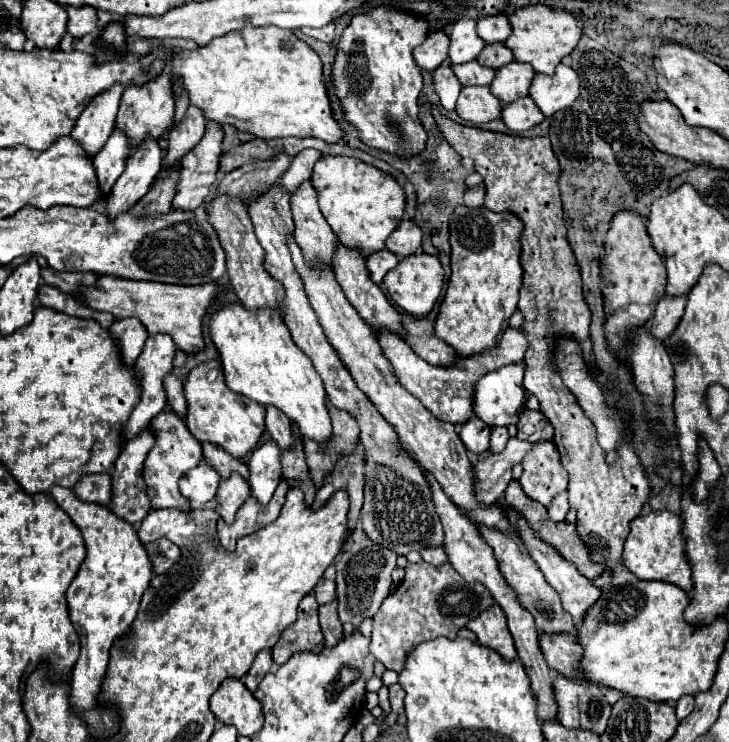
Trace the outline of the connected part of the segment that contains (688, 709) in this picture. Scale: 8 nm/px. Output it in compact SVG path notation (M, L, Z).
M684 695L684 697L678 699L676 717L678 717L678 719L684 719L684 717L688 717L688 715L692 713L692 709L694 709L694 697L692 697L692 695Z

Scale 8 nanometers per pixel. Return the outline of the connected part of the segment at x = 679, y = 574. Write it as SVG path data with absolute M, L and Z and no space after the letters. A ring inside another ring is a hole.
M652 511L640 515L630 523L630 535L624 541L624 565L638 579L670 581L684 591L692 593L692 565L686 559L686 539L682 535L682 519L670 511Z

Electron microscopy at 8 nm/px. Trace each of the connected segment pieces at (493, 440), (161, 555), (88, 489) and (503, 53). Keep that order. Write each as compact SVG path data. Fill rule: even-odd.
M494 427L494 429L492 429L492 437L490 437L490 451L492 451L492 453L500 453L500 451L504 449L508 437L510 437L510 435L508 435L506 427Z
M160 539L158 543L152 543L152 545L146 545L146 551L152 559L152 565L154 565L154 573L164 573L168 571L174 563L180 561L182 557L182 551L172 545L168 539Z
M88 475L74 487L74 493L82 501L98 503L98 505L108 505L112 501L112 477L106 475Z
M490 43L478 55L478 63L492 67L492 69L500 69L502 65L506 65L510 61L514 61L514 55L510 53L510 49L504 43Z

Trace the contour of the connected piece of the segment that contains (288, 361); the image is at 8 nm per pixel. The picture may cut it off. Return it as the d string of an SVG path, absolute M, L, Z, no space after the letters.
M230 305L212 315L210 335L222 355L226 385L234 393L260 405L272 405L266 407L266 431L278 443L280 451L294 449L296 435L290 421L298 425L302 437L316 443L330 443L332 425L324 383L310 359L292 341L286 323L278 319L278 315L270 315L270 311L246 311L242 305Z

